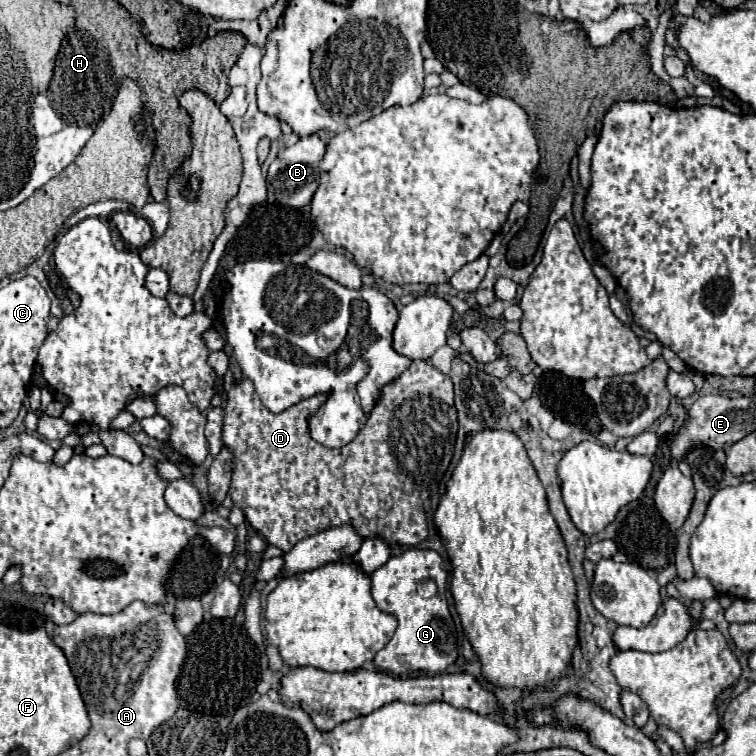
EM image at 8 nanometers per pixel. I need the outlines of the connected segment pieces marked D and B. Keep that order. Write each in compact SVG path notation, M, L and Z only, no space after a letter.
M414 360L412 366L402 374L398 376L394 382L386 384L384 390L382 390L382 398L376 402L372 414L368 416L368 422L366 426L362 428L362 432L356 436L356 440L352 440L350 444L346 444L344 448L340 450L334 450L334 448L326 448L318 442L314 442L310 436L308 428L308 417L316 413L318 407L322 406L326 402L326 396L312 396L294 404L292 408L280 412L280 414L272 414L262 402L260 398L256 396L256 390L254 390L254 384L250 380L242 380L238 386L234 386L230 392L228 392L228 400L226 400L226 406L224 406L224 428L222 428L222 444L224 448L228 448L232 454L234 454L234 470L232 470L232 484L230 484L230 498L232 502L246 514L246 520L250 522L250 526L254 530L258 530L268 544L280 548L284 554L290 552L300 540L308 538L308 536L314 536L326 528L332 528L332 526L340 526L340 524L352 524L356 528L356 532L364 538L382 538L390 544L406 544L406 546L416 546L420 544L422 540L426 540L428 536L428 526L426 526L426 514L424 514L424 500L430 498L430 490L432 494L436 494L436 490L440 488L440 480L442 476L446 474L448 466L450 466L450 460L452 460L452 454L454 454L454 442L456 442L456 432L458 432L458 420L456 420L456 408L454 408L454 392L452 392L452 380L438 372L434 366L430 366L428 362L424 360Z
M318 134L300 138L294 146L284 148L276 160L270 164L268 168L268 176L266 176L266 184L268 184L268 192L284 206L290 206L294 210L306 210L310 206L310 200L320 184L320 160L326 152L326 144L322 142L322 138Z

